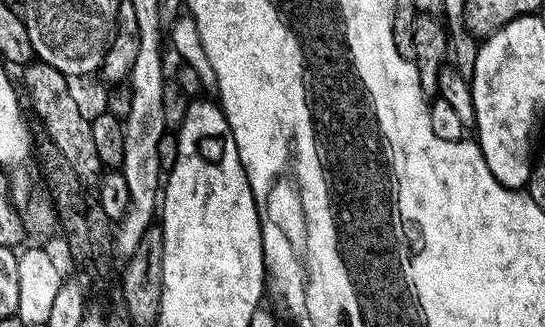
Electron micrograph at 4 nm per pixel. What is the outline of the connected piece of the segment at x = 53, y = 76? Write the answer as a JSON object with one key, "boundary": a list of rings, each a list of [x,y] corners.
{"boundary":[[[41,60],[31,61],[23,70],[26,71],[22,74],[22,82],[26,85],[26,94],[30,97],[30,106],[34,109],[35,116],[46,129],[45,137],[54,142],[59,154],[68,160],[69,167],[76,172],[83,184],[97,183],[104,173],[104,167],[96,152],[90,118],[82,111],[77,96],[70,91],[71,79],[52,68],[52,64]]]}

